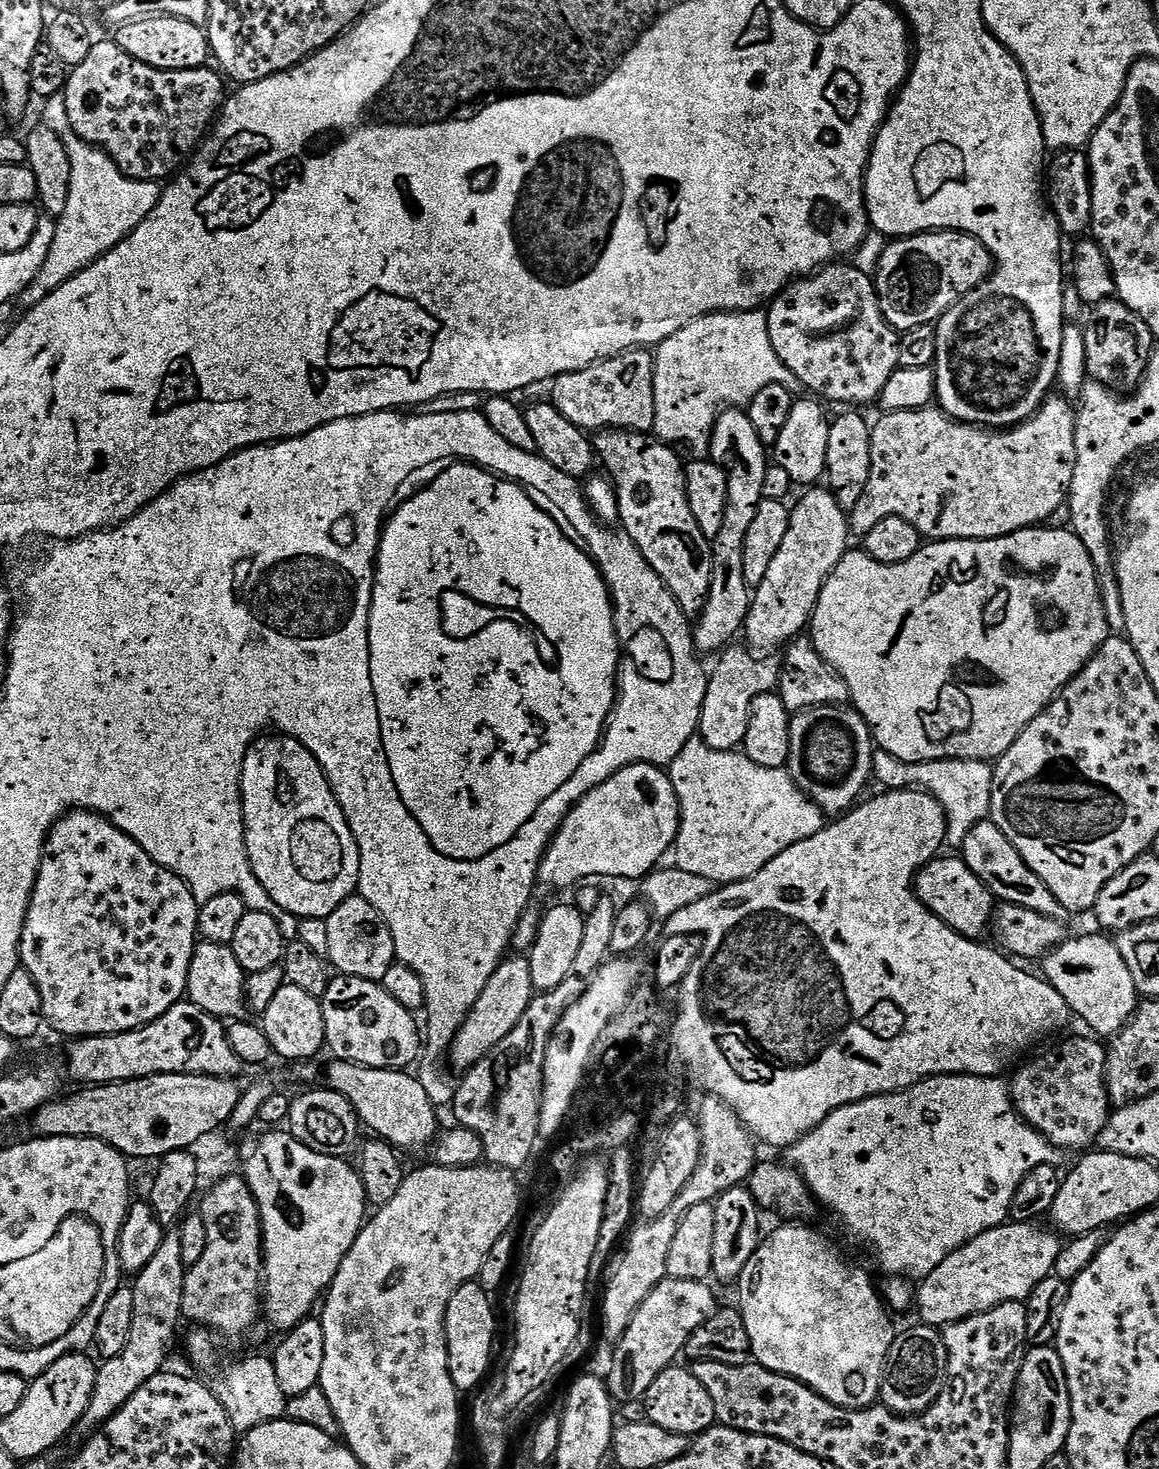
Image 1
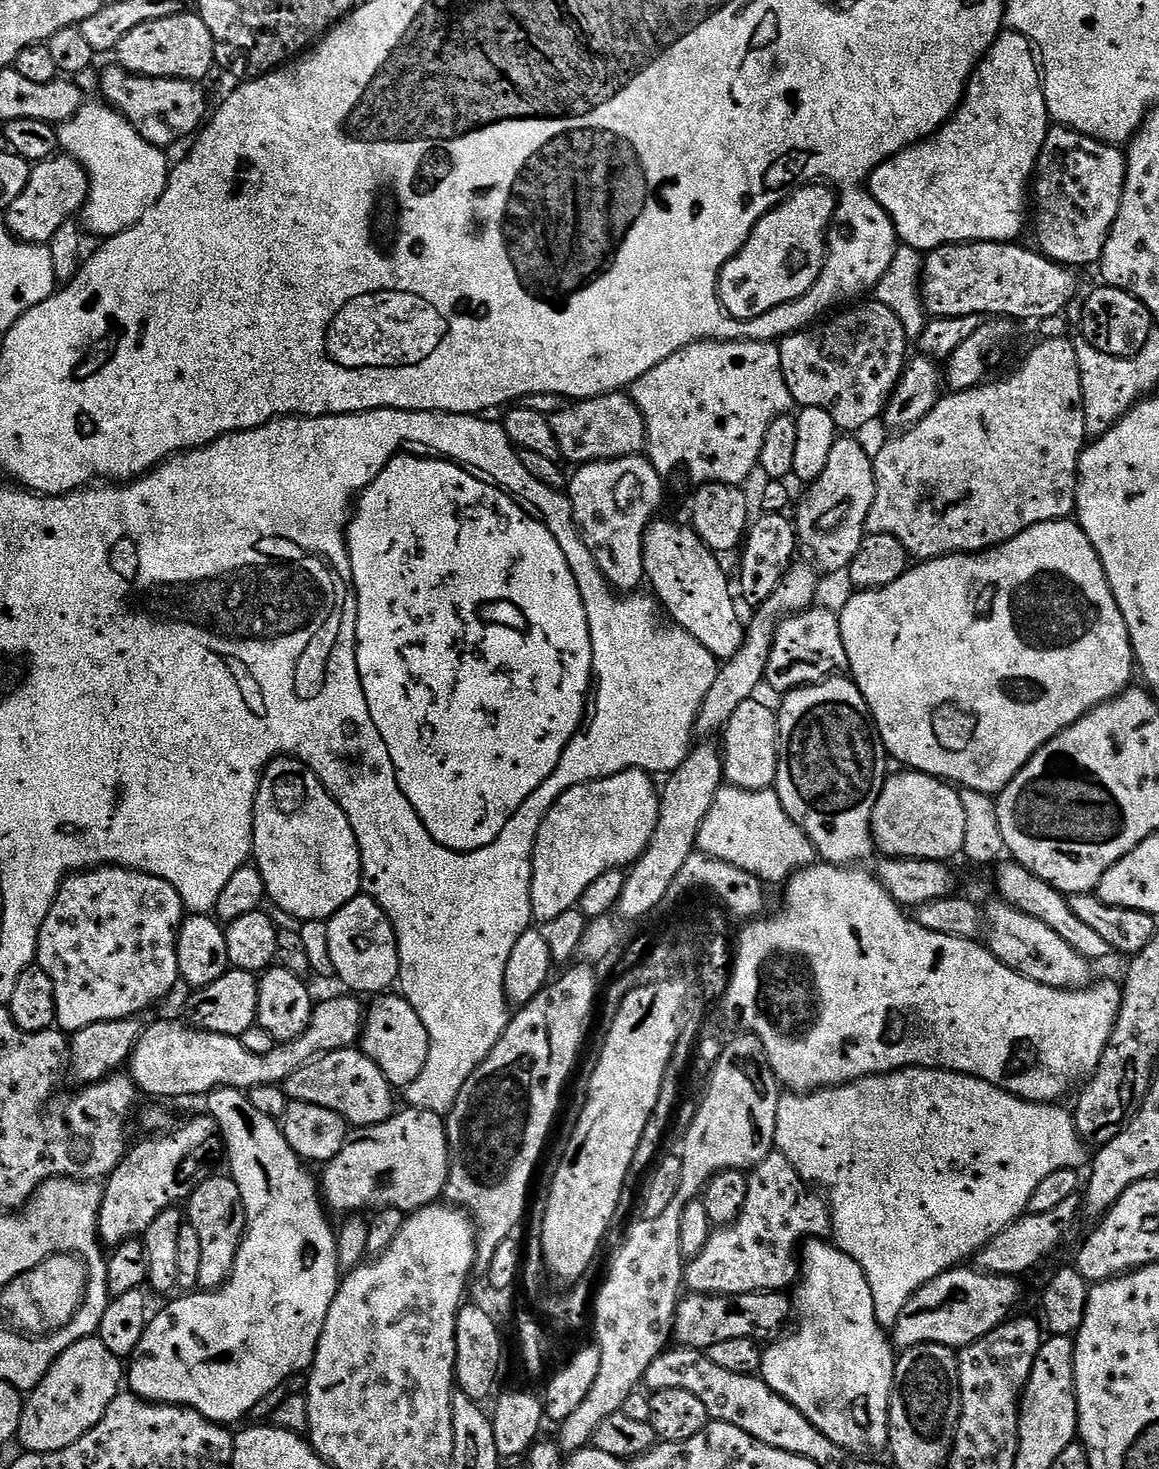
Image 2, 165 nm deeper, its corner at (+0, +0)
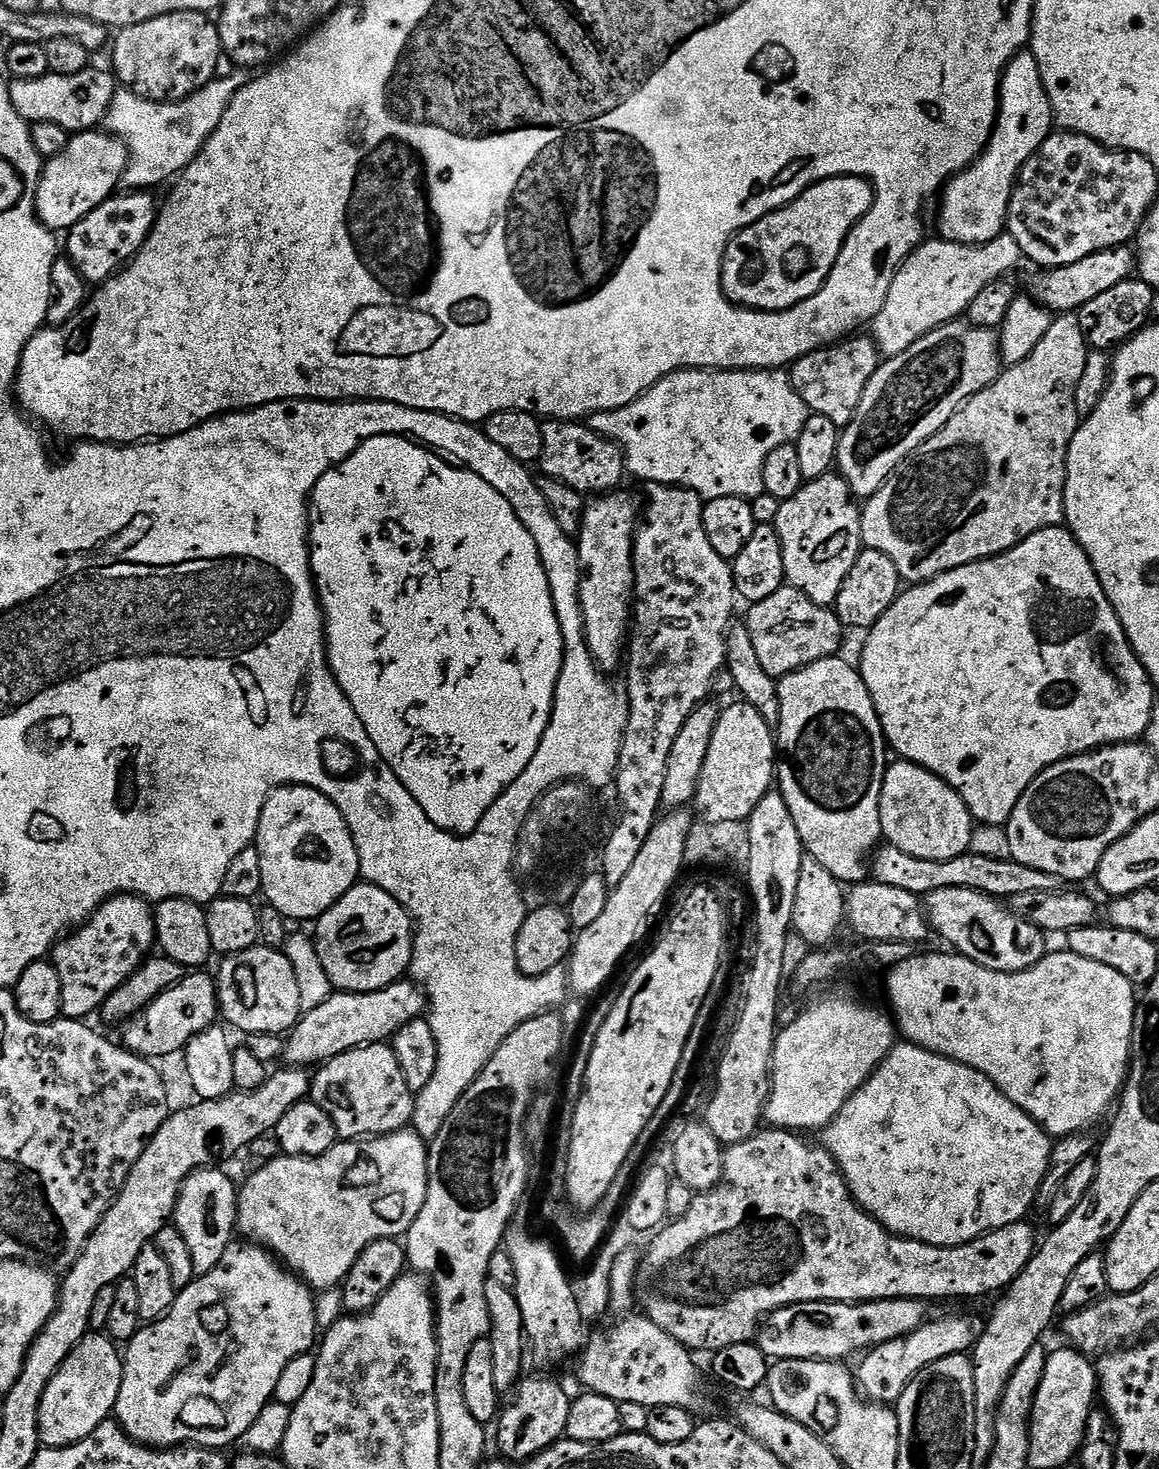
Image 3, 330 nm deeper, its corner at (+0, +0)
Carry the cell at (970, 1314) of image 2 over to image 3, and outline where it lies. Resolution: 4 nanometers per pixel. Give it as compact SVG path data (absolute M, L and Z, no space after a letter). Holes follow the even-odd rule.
M950 1316L942 1320L933 1319L908 1336L873 1347L861 1362L860 1369L854 1375L858 1387L867 1399L889 1406L895 1405L906 1386L926 1366L942 1358L963 1356L976 1343L978 1328L972 1325L968 1316Z

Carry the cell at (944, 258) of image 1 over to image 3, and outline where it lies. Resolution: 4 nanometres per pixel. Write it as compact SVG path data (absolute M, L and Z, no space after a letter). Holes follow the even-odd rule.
M1131 247L1113 248L1110 251L1095 252L1082 262L1070 263L1062 268L1049 269L1041 273L1030 289L1032 298L1054 314L1070 314L1079 311L1086 302L1098 298L1103 291L1118 283L1131 279L1135 273L1135 253Z

